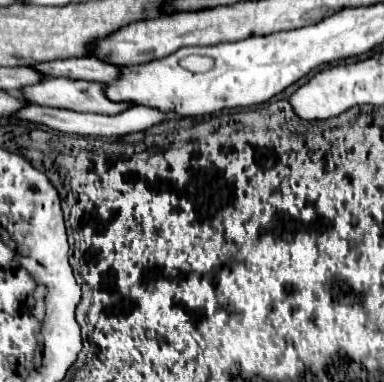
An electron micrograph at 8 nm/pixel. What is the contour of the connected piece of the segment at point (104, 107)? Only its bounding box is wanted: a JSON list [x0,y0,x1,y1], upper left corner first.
[20,78,130,114]

